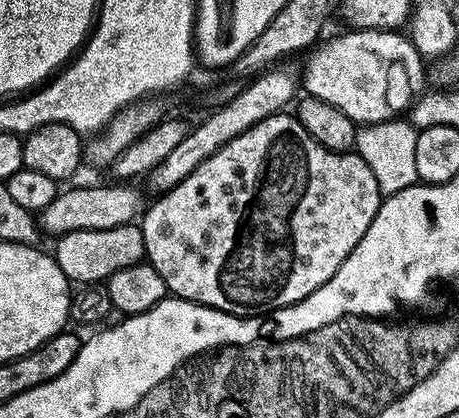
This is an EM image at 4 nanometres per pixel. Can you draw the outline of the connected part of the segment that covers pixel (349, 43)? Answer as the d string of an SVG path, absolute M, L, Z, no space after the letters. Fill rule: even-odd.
M361 29L319 44L309 54L304 77L302 73L303 90L305 87L309 96L338 107L360 127L401 118L416 97L412 71L418 77L424 73L423 57L411 40L402 36L395 30Z

